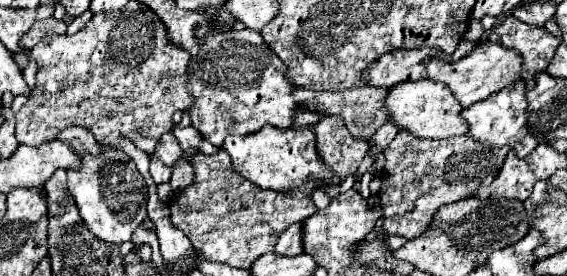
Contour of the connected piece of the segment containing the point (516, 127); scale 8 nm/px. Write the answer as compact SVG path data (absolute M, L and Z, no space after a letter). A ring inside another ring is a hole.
M516 81L514 85L504 87L498 93L492 93L492 97L462 109L460 117L468 123L468 137L472 137L474 141L482 143L482 145L490 145L490 147L504 147L508 145L510 149L516 151L516 155L520 159L524 159L526 155L532 153L532 149L538 145L538 141L534 139L534 135L528 131L526 127L526 107L528 101L524 97L526 87L524 81Z

